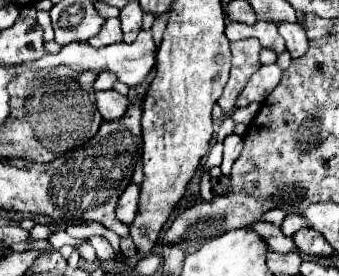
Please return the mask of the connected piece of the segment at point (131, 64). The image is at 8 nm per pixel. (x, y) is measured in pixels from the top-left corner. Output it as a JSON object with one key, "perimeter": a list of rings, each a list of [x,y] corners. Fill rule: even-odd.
{"perimeter":[[[140,31],[136,43],[132,43],[132,45],[114,43],[114,45],[108,45],[108,47],[102,47],[102,49],[94,49],[88,43],[68,43],[58,53],[44,55],[44,57],[28,63],[26,67],[44,69],[44,71],[50,71],[50,69],[56,69],[56,67],[70,67],[70,69],[74,69],[78,73],[80,71],[94,71],[94,73],[108,71],[108,73],[114,73],[116,79],[126,83],[128,87],[138,87],[148,77],[148,73],[152,71],[154,63],[156,63],[156,57],[154,57],[152,31]]]}

